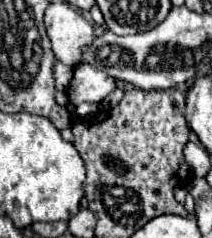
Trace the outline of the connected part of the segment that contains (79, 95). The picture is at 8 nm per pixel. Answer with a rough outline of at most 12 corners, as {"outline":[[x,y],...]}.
{"outline":[[81,64],[67,88],[73,106],[103,102],[117,82],[103,70]]}

